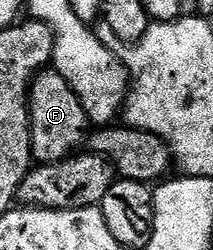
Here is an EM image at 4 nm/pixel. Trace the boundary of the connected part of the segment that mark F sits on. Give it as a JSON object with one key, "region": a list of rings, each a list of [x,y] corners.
{"region":[[[43,70],[30,86],[30,154],[39,165],[69,160],[83,147],[88,136],[88,121],[80,98],[53,70]]]}

